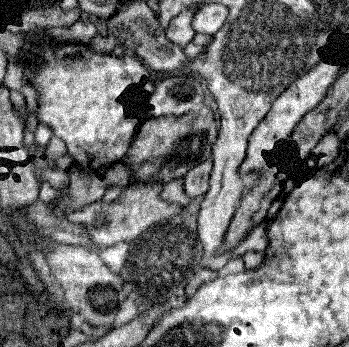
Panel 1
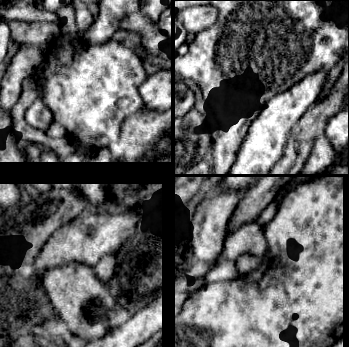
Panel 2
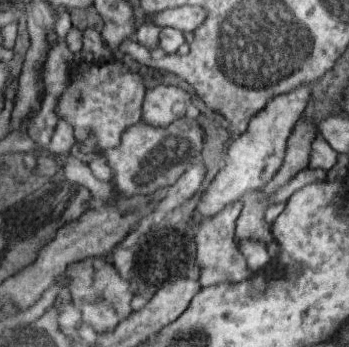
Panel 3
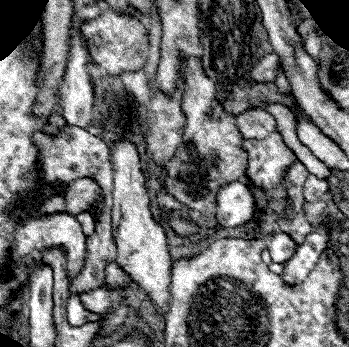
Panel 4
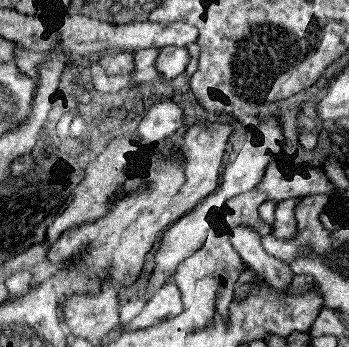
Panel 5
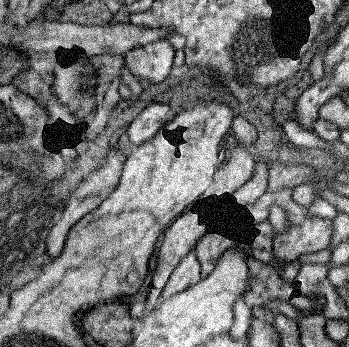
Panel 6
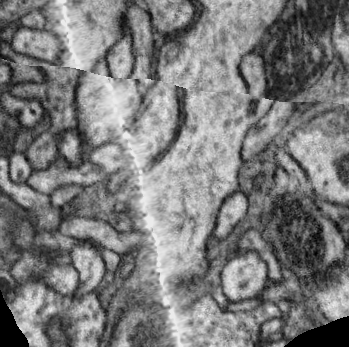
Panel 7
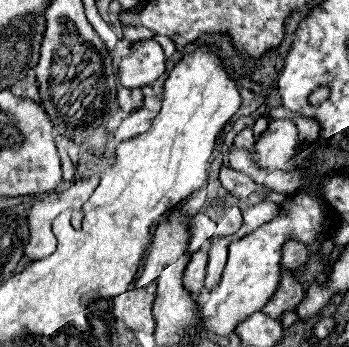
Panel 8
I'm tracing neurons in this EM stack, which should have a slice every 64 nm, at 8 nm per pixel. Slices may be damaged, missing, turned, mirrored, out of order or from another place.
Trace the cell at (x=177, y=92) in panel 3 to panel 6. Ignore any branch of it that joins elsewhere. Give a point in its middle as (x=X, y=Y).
(x=146, y=125)

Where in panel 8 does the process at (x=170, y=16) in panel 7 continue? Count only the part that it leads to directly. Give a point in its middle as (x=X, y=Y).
(x=134, y=306)

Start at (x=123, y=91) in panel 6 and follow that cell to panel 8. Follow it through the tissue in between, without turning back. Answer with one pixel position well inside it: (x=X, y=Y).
(x=130, y=101)

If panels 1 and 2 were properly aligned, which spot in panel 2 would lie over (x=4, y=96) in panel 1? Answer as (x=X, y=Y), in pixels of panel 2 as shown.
(x=0, y=84)

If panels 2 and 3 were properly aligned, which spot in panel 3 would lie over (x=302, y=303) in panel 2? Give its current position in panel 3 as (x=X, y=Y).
(x=309, y=300)

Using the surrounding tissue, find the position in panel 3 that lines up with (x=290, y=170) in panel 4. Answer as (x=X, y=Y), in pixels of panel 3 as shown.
(x=102, y=84)

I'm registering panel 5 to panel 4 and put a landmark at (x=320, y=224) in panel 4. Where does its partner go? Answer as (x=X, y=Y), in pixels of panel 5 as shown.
(x=135, y=38)

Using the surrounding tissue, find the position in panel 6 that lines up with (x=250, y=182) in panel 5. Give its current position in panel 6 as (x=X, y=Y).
(x=252, y=178)

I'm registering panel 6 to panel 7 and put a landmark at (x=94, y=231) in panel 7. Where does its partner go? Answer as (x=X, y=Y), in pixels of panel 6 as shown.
(x=285, y=147)

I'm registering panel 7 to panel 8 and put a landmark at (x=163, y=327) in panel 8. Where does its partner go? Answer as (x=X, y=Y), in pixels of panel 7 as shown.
(x=130, y=2)

